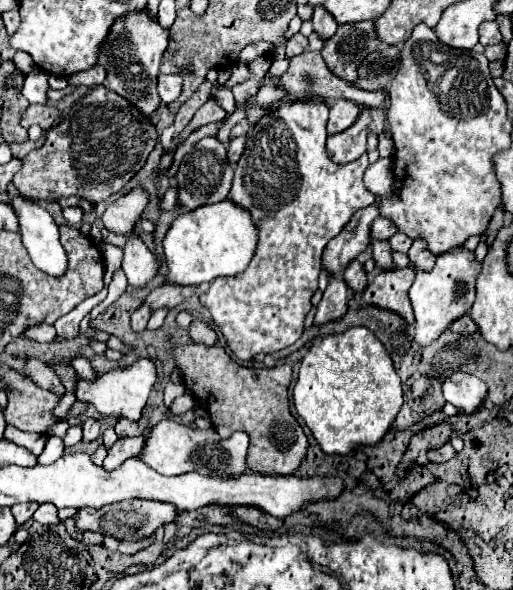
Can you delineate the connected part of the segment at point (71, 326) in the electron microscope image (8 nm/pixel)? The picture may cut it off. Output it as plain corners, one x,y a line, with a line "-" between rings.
104,287
99,293
92,297
87,298
80,303
74,310
68,314
59,318
54,327
57,332
57,336
63,339
72,339
76,337
80,332
80,322
85,315
102,301
105,300
108,294
108,288

